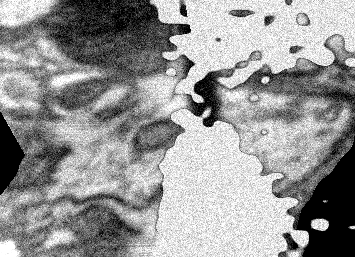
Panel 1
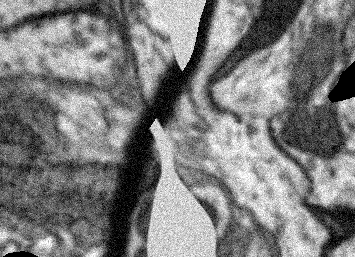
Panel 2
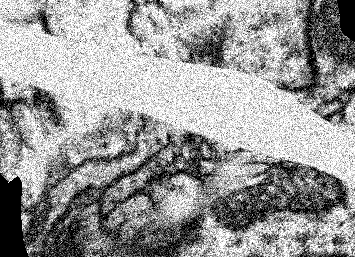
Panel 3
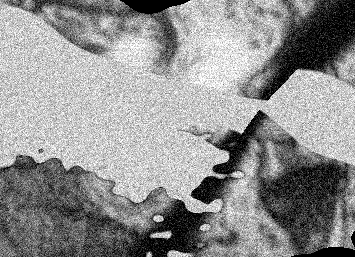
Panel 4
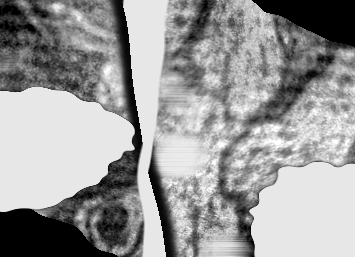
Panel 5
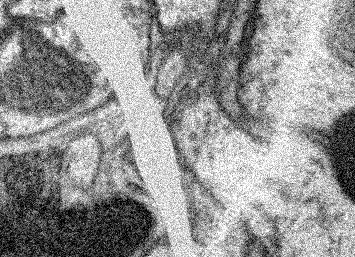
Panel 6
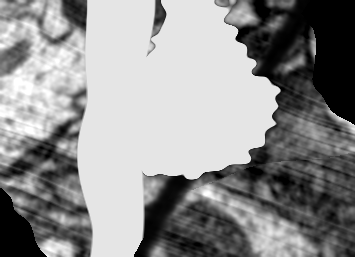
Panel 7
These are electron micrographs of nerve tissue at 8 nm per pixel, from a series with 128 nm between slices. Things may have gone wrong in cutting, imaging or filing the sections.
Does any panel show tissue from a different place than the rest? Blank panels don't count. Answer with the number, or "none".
3

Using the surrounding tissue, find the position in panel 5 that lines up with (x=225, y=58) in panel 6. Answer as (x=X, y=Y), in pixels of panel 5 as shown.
(x=261, y=98)

